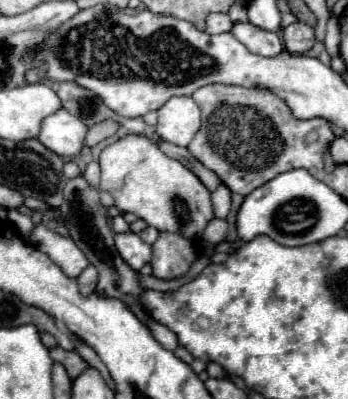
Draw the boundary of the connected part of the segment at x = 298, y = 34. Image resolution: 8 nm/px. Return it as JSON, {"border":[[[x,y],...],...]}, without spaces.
{"border":[[[303,22],[289,24],[287,28],[283,28],[283,42],[285,42],[285,50],[289,50],[291,54],[305,54],[315,44],[313,28]]]}

